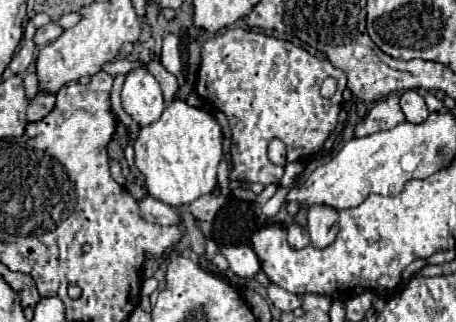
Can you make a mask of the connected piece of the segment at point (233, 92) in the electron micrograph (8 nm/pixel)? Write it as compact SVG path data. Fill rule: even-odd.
M229 29L201 47L201 65L199 65L199 83L197 95L207 101L213 109L225 113L231 127L231 173L233 181L253 181L253 183L279 183L283 177L283 167L273 165L267 157L267 145L271 139L279 137L287 145L287 163L311 157L321 151L325 139L337 125L337 107L341 111L341 93L347 85L347 77L335 69L327 59L317 59L309 55L305 49L269 37L265 33L245 31L245 29ZM327 77L337 79L337 93L331 99L323 99L319 95L319 87Z

